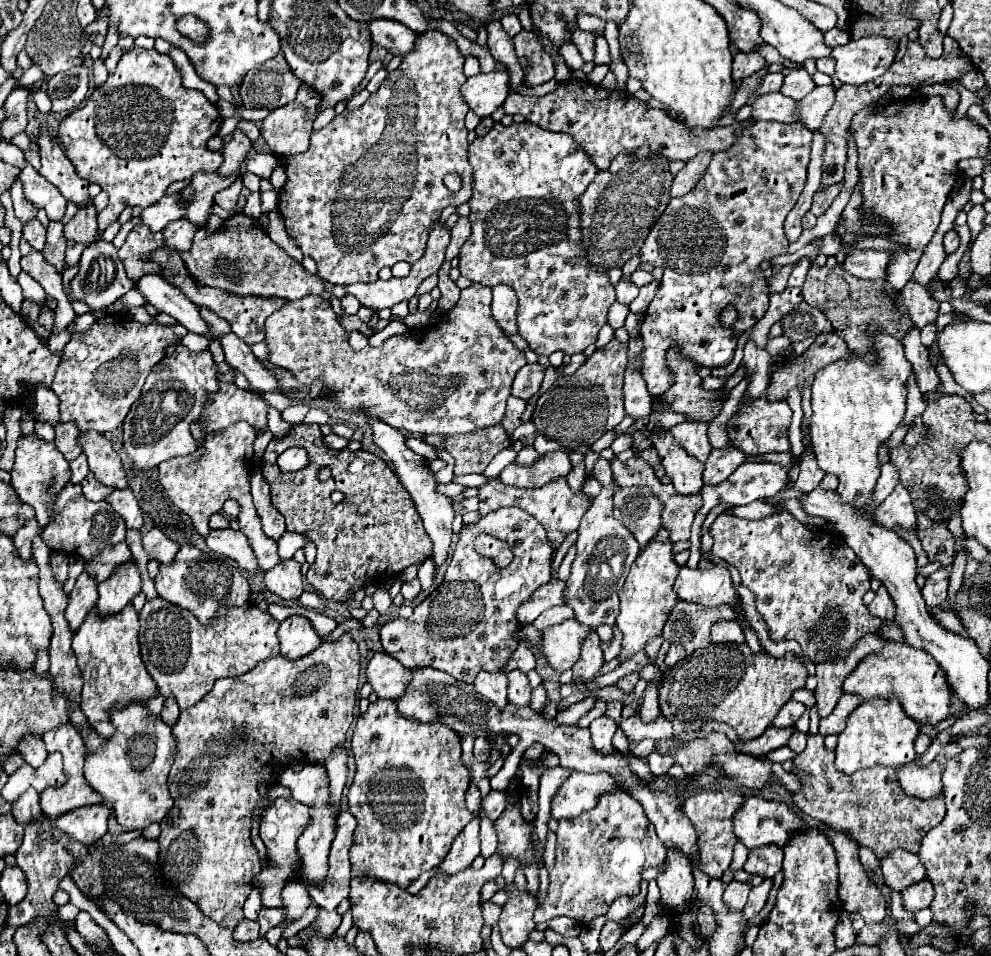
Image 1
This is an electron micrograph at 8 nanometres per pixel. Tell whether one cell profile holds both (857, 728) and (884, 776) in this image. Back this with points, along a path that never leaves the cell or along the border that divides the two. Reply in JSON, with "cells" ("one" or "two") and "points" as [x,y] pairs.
{"cells":"two","points":[[835,751],[834,763],[836,769],[846,775],[853,775],[856,771],[873,766],[897,768]]}

